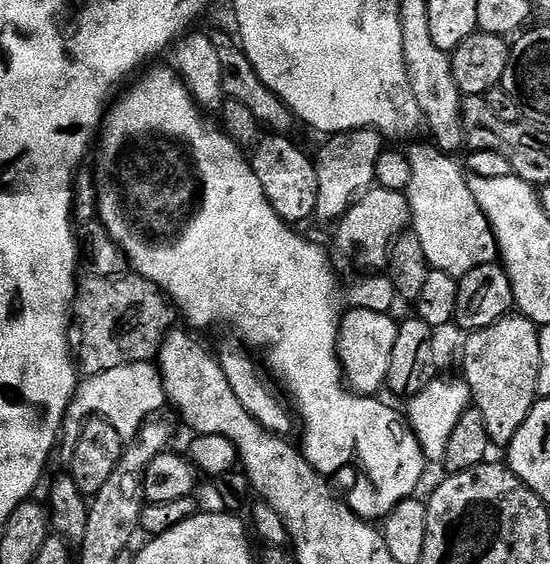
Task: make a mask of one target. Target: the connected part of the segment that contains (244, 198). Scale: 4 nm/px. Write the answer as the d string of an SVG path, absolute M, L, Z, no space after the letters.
M158 66L155 68L155 70L150 70L147 69L145 73L141 75L133 83L135 84L134 87L131 88L130 91L127 92L126 95L123 96L122 99L119 100L118 103L115 101L113 105L109 107L108 110L108 117L103 121L101 127L100 127L100 133L96 139L96 154L98 150L98 182L97 182L97 190L96 190L96 218L97 221L101 222L102 227L106 229L108 232L108 236L112 236L112 240L117 244L118 249L122 251L123 254L126 255L126 261L128 263L129 269L133 271L133 273L136 273L140 275L141 278L146 278L152 285L157 286L159 290L162 291L163 294L166 295L167 298L170 299L171 303L176 307L177 313L179 315L182 314L184 317L186 317L186 322L185 325L187 327L190 326L195 326L190 327L193 328L195 331L198 330L206 330L209 328L209 326L231 326L232 329L234 330L239 330L240 333L243 334L244 337L247 338L248 341L251 342L252 345L254 346L262 346L262 350L264 353L266 353L266 362L265 365L268 367L270 365L270 370L269 373L272 375L274 373L274 378L273 381L277 383L279 387L287 395L288 393L291 394L292 397L294 397L294 402L293 405L296 407L296 414L298 417L298 414L300 417L302 417L302 442L300 441L300 449L303 454L306 455L306 459L310 461L310 467L313 468L314 470L317 470L319 474L323 476L331 476L330 474L334 474L337 472L337 470L342 470L345 468L345 466L350 466L353 464L354 461L357 460L358 458L358 466L360 469L362 469L362 479L359 480L358 486L359 490L355 492L354 494L354 502L352 501L352 509L355 514L358 515L360 518L365 518L367 520L382 520L385 519L387 514L391 514L394 509L396 508L396 504L400 504L404 499L406 498L412 498L415 497L416 491L414 490L417 488L418 485L421 484L422 482L422 473L425 472L426 469L428 469L428 463L426 461L426 457L422 455L422 449L420 448L420 444L418 443L418 438L414 434L413 430L410 429L409 425L404 421L403 415L401 413L398 414L396 411L393 410L392 407L390 406L385 406L384 403L382 402L377 402L379 399L374 396L363 396L360 394L355 394L351 392L345 381L344 381L344 375L342 373L342 365L338 363L338 329L340 328L340 324L342 323L342 315L344 313L344 305L342 306L342 294L340 291L338 291L338 282L336 279L334 279L334 266L332 263L330 263L330 258L331 255L328 253L326 255L326 250L322 246L317 246L316 243L314 242L309 242L308 239L305 238L304 235L302 234L297 234L295 227L291 225L291 223L284 221L282 217L280 217L279 214L275 212L275 210L272 208L272 204L268 204L268 196L264 196L264 188L260 188L260 180L256 180L256 172L254 171L254 167L252 165L251 159L249 157L246 158L243 152L243 149L238 145L238 143L233 142L231 138L226 135L217 125L214 126L212 123L209 122L207 115L204 113L203 109L201 106L198 105L197 102L194 101L194 98L190 95L190 89L186 87L185 82L182 81L181 77L173 69L170 70L166 66Z

